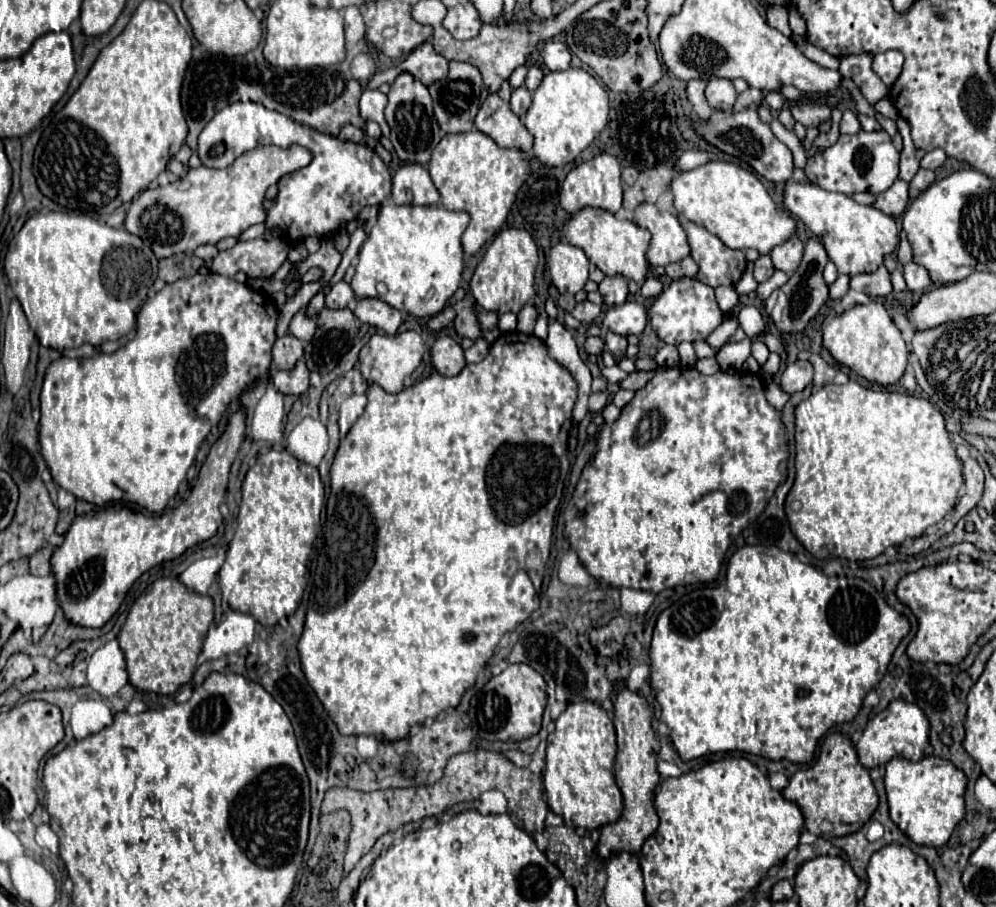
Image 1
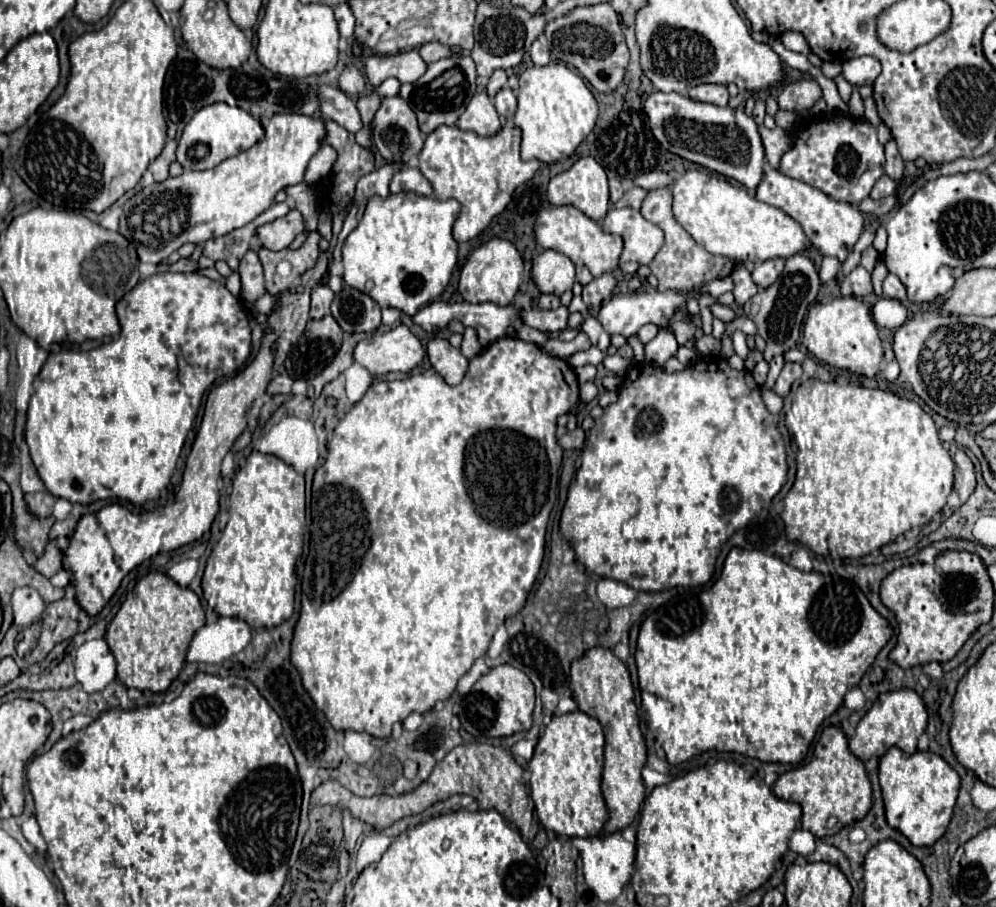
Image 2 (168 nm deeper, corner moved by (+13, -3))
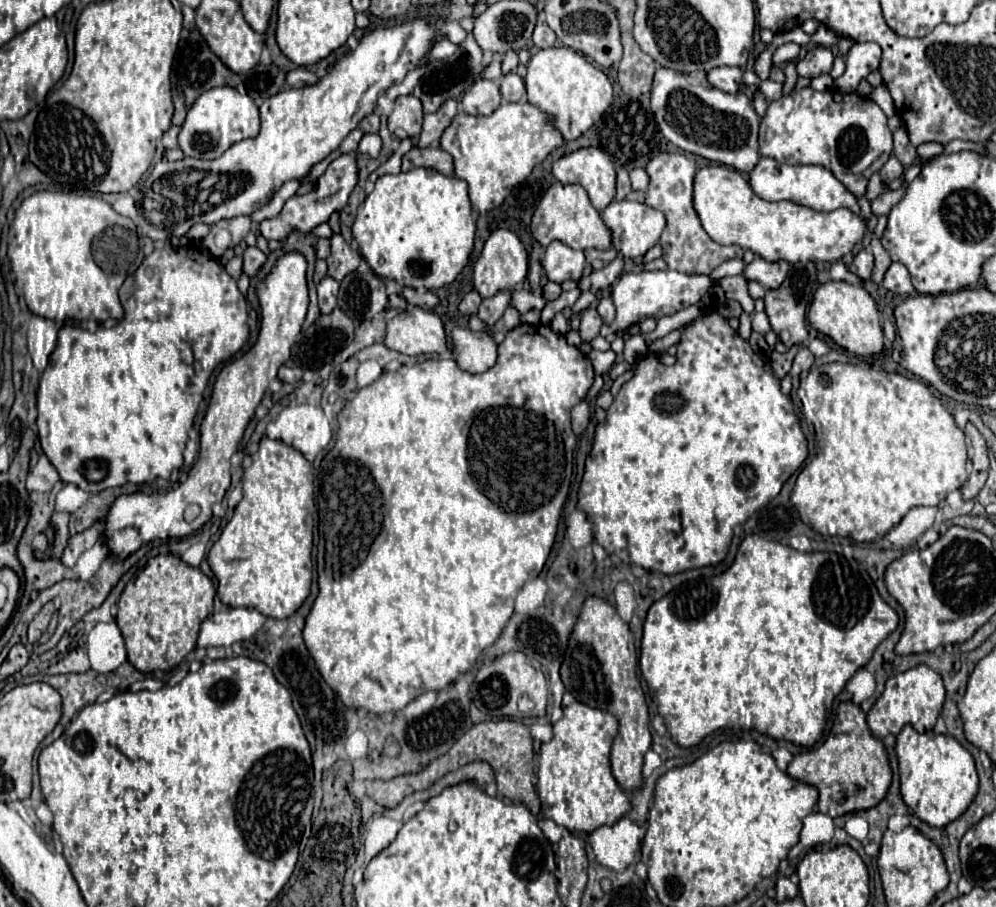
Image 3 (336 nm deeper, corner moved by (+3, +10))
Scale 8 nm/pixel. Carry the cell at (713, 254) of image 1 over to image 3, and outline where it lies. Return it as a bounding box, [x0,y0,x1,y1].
[646,153,742,273]

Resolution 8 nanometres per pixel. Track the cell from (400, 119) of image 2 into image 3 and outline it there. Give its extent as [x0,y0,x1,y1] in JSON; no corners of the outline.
[388,97,422,137]

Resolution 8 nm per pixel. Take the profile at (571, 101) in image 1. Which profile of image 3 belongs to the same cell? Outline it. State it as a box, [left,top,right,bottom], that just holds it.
[524,47,612,141]

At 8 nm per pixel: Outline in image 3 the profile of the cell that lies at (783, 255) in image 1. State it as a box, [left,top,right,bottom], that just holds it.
[744,257,790,289]

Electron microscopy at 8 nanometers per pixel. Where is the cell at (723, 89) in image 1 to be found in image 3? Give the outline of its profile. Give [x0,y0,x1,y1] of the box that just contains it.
[708,67,742,93]

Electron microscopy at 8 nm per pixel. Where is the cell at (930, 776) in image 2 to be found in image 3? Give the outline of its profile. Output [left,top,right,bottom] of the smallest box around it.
[896,725,978,829]

